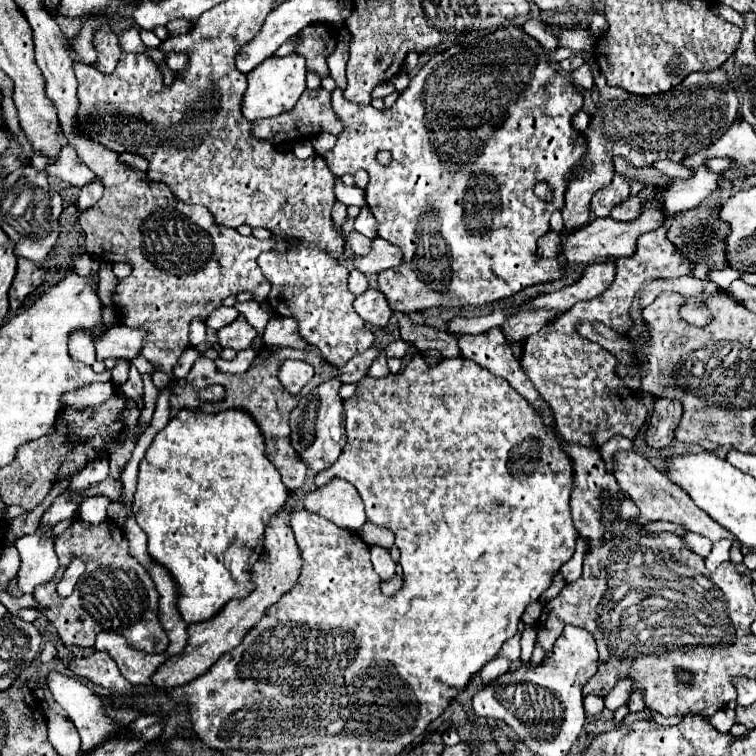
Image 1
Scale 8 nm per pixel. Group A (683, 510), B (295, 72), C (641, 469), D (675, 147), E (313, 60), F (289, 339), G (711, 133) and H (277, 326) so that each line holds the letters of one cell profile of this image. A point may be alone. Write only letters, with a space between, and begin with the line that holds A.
A C
B
D G
E
F H

